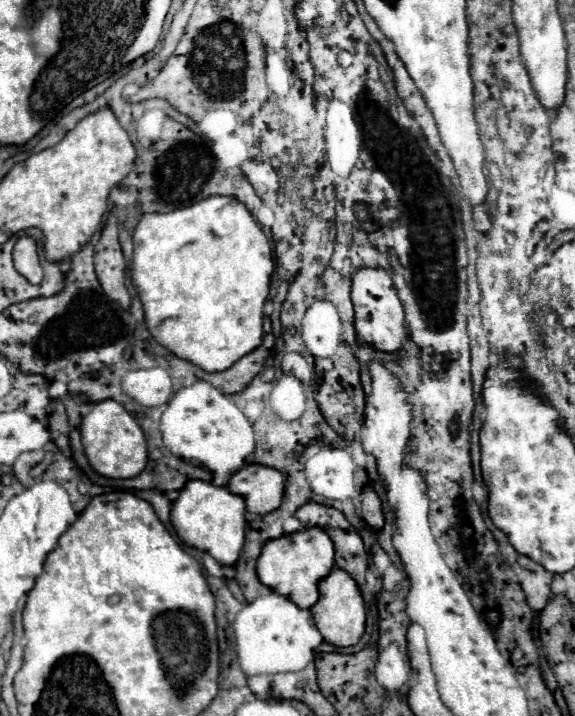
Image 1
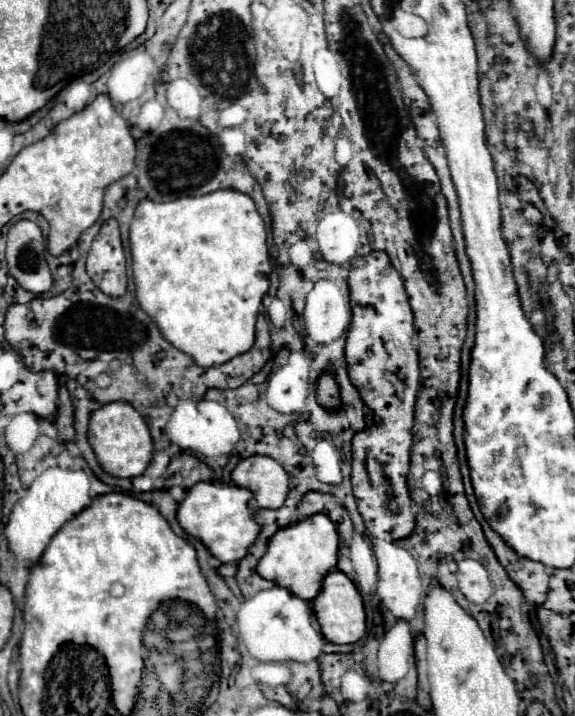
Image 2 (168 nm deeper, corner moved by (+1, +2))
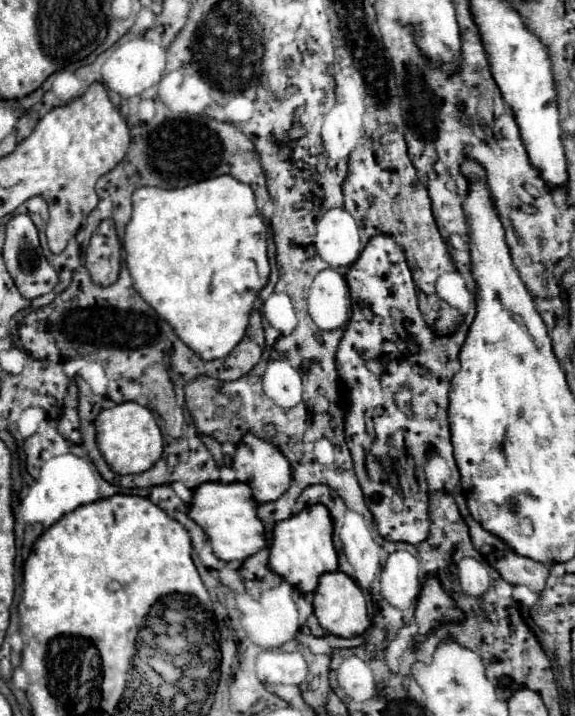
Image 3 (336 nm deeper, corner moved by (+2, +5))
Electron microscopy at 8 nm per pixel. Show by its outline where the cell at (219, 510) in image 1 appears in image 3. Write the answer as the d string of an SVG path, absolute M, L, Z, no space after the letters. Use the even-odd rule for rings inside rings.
M202 483L202 487L194 489L190 519L194 519L204 529L210 539L212 551L222 561L244 561L266 545L264 527L256 517L256 503L246 483Z

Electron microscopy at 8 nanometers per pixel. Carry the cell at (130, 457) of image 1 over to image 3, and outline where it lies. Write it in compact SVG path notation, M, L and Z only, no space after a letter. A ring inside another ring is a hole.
M126 401L126 403L118 403L114 407L102 409L98 415L98 423L96 423L96 443L98 449L102 453L102 457L106 459L108 467L114 473L120 475L128 475L128 473L142 473L146 469L150 469L162 455L162 433L150 413L150 409Z

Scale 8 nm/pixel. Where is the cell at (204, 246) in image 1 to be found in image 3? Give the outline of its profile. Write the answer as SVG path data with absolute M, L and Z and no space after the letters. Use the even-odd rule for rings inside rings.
M222 175L184 189L138 187L132 193L132 219L126 227L124 249L138 295L142 295L142 299L174 327L174 333L198 357L204 361L222 359L242 341L254 301L266 287L270 275L266 225L258 215L250 185L244 185L230 175Z

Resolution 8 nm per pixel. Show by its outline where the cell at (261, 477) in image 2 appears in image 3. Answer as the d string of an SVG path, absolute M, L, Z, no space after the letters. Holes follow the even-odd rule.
M248 433L242 439L242 443L238 445L238 453L236 453L234 461L232 461L232 467L236 471L236 479L240 483L246 483L246 485L252 487L256 503L268 503L268 501L280 499L286 493L286 489L288 489L288 485L292 481L288 459L274 445L262 441L260 437L256 437L252 433Z

